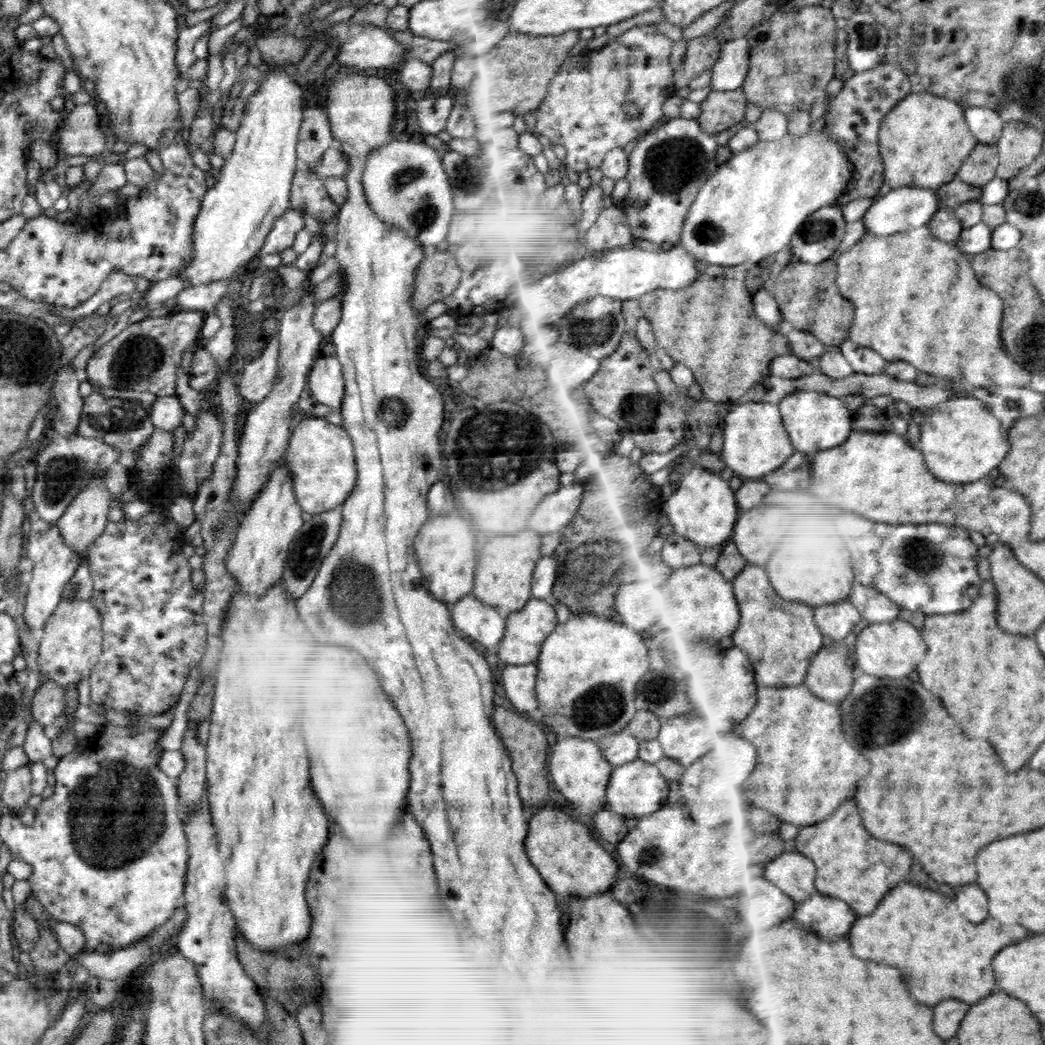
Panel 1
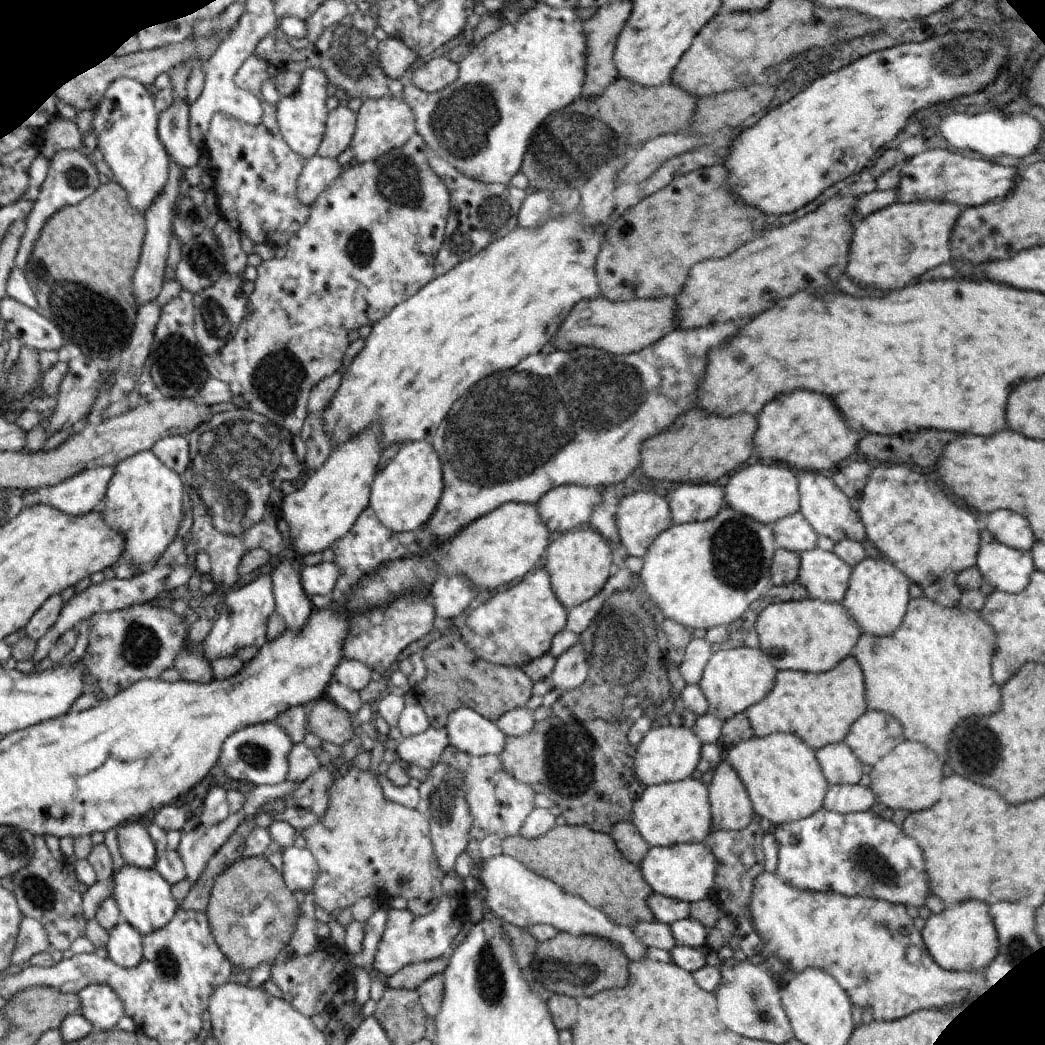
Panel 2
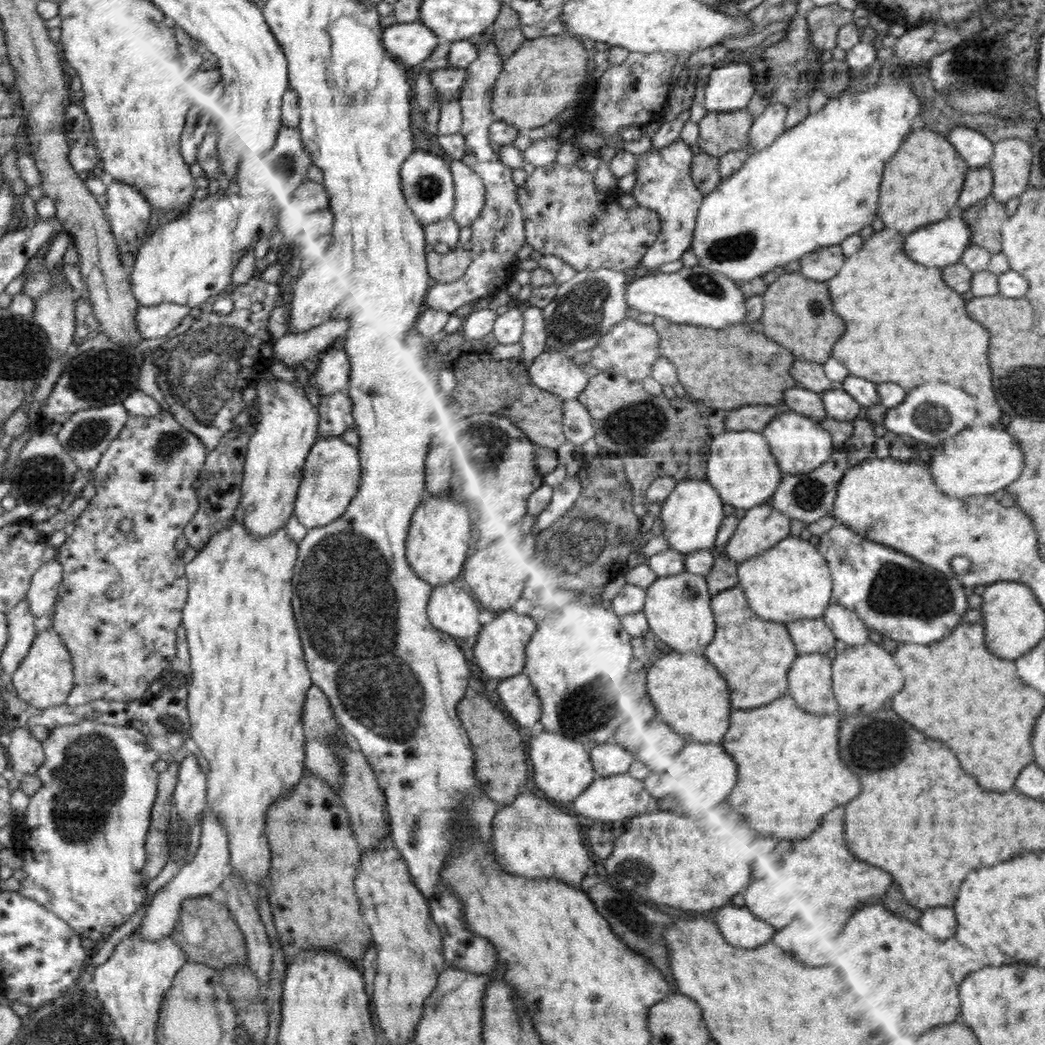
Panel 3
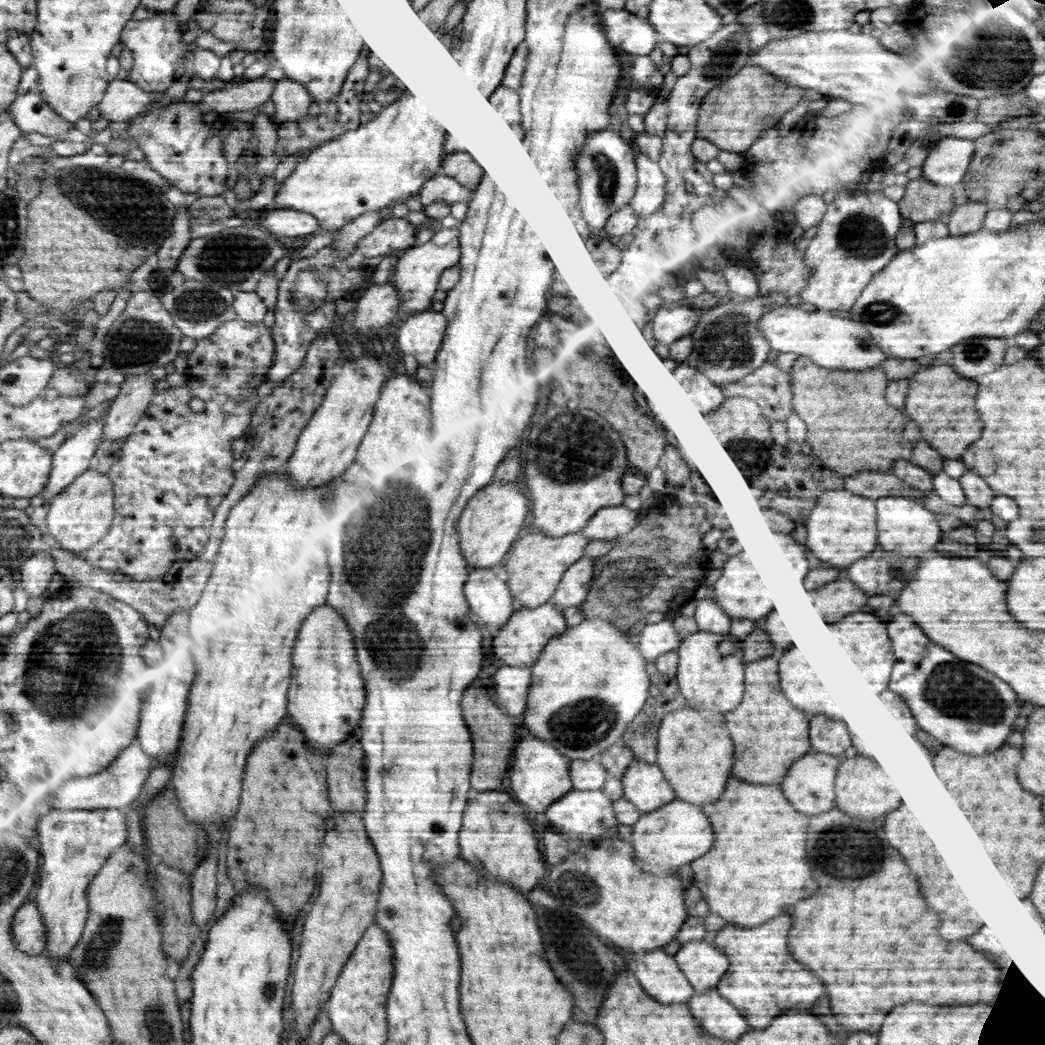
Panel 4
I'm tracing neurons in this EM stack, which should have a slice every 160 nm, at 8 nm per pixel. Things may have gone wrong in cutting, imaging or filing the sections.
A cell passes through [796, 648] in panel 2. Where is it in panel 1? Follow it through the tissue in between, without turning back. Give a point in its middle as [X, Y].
[719, 689]

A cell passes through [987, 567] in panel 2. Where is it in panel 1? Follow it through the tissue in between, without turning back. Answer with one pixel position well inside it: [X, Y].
[793, 873]

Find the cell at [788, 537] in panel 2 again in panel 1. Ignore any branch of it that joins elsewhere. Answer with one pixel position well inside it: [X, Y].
[621, 748]

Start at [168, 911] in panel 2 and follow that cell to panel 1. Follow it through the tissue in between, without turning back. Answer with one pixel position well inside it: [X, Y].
[444, 19]

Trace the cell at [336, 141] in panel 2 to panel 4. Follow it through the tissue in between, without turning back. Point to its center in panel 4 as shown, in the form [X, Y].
[74, 457]

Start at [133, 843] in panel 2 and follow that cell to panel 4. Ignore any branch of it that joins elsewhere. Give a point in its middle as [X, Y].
[637, 37]

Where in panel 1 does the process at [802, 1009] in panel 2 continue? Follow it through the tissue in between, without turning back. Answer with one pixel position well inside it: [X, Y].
[961, 442]

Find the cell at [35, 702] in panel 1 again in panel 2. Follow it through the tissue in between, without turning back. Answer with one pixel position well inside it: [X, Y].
[434, 76]

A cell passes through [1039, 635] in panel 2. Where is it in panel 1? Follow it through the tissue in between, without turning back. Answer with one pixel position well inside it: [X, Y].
[850, 865]

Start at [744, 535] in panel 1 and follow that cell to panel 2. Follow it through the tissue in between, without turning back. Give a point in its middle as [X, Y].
[732, 808]

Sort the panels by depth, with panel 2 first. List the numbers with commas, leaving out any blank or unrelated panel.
2, 3, 4, 1

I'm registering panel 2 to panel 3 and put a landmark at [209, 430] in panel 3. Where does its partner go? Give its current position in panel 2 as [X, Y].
[288, 426]

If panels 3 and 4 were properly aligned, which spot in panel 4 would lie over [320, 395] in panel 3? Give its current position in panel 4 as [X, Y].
[421, 344]

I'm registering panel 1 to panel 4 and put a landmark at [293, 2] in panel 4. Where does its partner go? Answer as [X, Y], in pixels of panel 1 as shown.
[103, 93]

